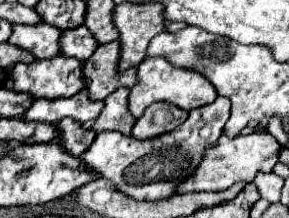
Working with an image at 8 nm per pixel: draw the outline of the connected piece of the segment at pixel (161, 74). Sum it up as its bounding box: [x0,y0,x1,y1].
[129,57,217,119]

